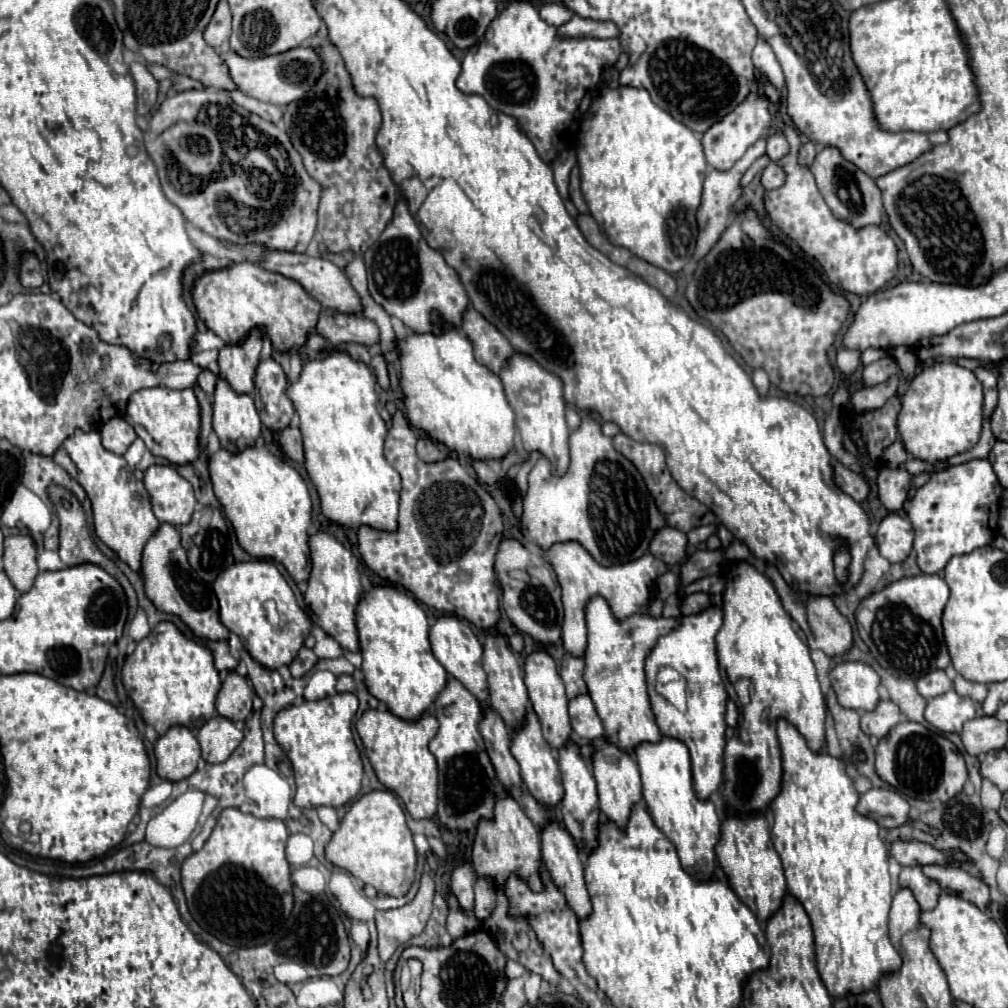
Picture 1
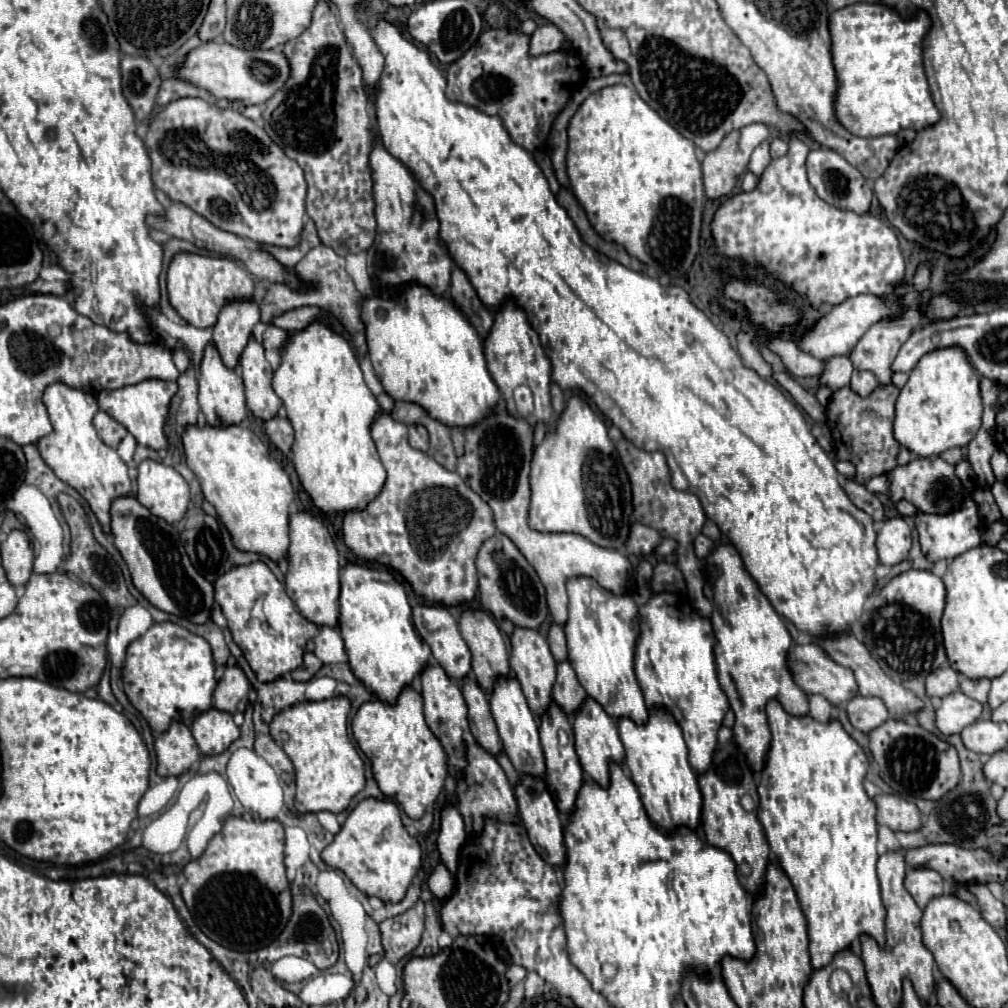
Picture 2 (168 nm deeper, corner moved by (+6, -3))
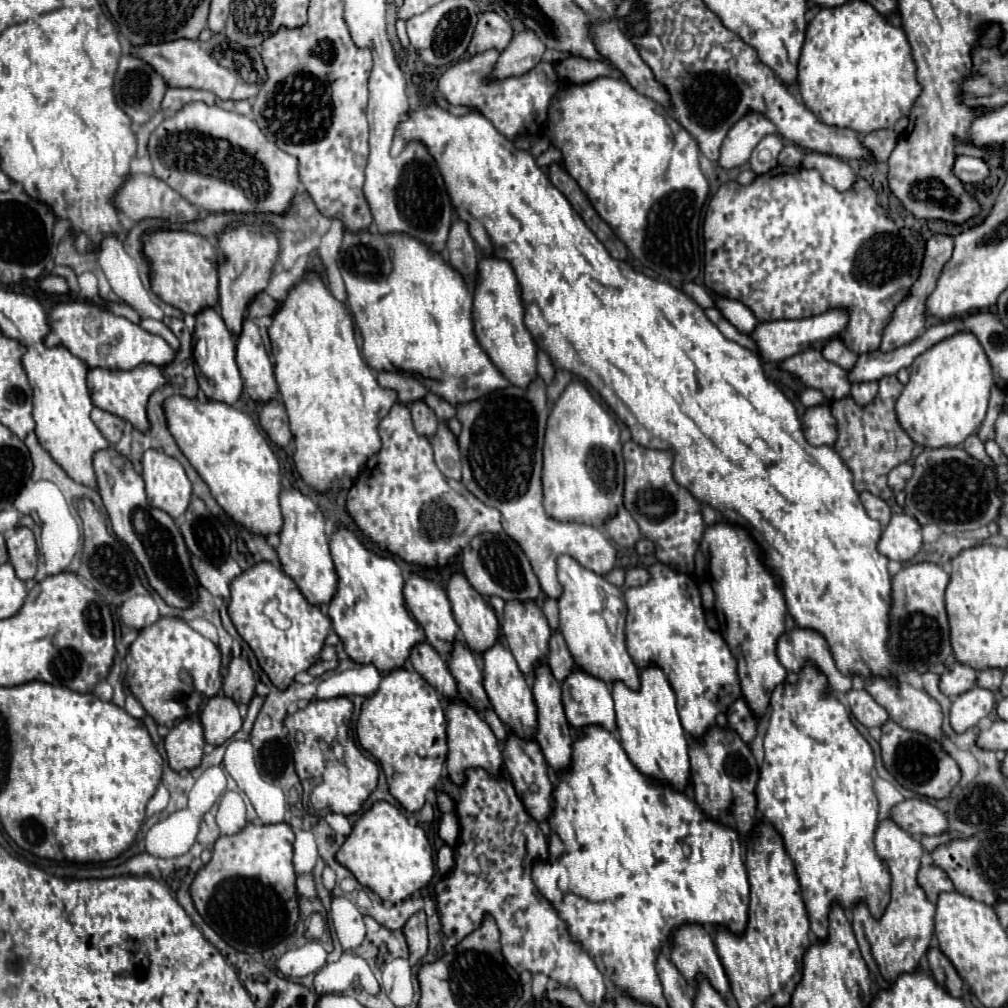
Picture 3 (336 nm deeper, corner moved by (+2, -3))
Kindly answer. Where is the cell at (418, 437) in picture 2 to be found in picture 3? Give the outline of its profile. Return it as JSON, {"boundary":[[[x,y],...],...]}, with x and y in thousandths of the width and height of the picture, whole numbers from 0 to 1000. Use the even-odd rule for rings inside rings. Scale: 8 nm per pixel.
{"boundary":[[[411,398],[407,402],[407,408],[409,408],[409,418],[411,418],[413,430],[419,434],[429,434],[433,430],[433,422],[435,422],[429,406],[425,406],[419,398]]]}

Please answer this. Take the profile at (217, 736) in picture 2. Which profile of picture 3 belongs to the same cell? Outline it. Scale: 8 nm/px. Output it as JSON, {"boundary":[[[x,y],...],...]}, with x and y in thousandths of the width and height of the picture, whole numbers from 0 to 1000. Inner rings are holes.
{"boundary":[[[214,689],[202,699],[198,715],[204,737],[212,741],[224,737],[240,723],[240,711],[236,707],[236,699],[222,689]]]}

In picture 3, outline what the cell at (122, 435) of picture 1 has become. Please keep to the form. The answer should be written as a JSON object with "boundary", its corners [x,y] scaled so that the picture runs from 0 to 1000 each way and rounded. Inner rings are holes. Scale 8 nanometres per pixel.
{"boundary":[[[93,404],[91,406],[91,418],[99,426],[99,430],[109,438],[109,441],[115,441],[119,438],[121,428],[123,428],[123,418],[119,414]]]}

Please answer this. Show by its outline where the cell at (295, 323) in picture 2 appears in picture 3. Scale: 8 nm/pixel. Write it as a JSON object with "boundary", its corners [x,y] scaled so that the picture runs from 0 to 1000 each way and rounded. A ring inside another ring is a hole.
{"boundary":[[[258,291],[246,305],[246,314],[272,314],[278,307],[278,299],[270,297],[266,291]]]}

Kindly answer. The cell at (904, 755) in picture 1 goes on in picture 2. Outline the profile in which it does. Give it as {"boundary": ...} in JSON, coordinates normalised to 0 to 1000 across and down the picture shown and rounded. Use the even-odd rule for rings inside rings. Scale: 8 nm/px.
{"boundary":[[[881,713],[861,731],[865,751],[873,761],[873,771],[895,791],[915,791],[927,795],[950,779],[952,757],[948,743],[913,719]]]}

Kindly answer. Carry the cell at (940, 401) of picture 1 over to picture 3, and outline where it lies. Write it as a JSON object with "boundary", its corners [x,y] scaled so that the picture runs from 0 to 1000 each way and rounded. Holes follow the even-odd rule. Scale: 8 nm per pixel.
{"boundary":[[[948,330],[919,350],[903,364],[903,378],[889,398],[893,424],[909,441],[931,445],[950,443],[970,428],[978,414],[984,366],[976,346],[964,330]]]}

